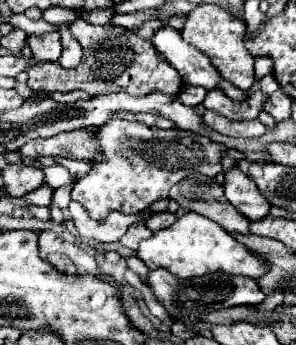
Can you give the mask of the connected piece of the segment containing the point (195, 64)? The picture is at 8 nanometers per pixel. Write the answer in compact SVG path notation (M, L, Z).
M163 25L155 31L151 43L165 57L165 61L177 69L181 79L191 85L201 85L205 89L217 87L221 75L211 65L207 55L203 55L197 47L183 41L181 33L169 25Z

